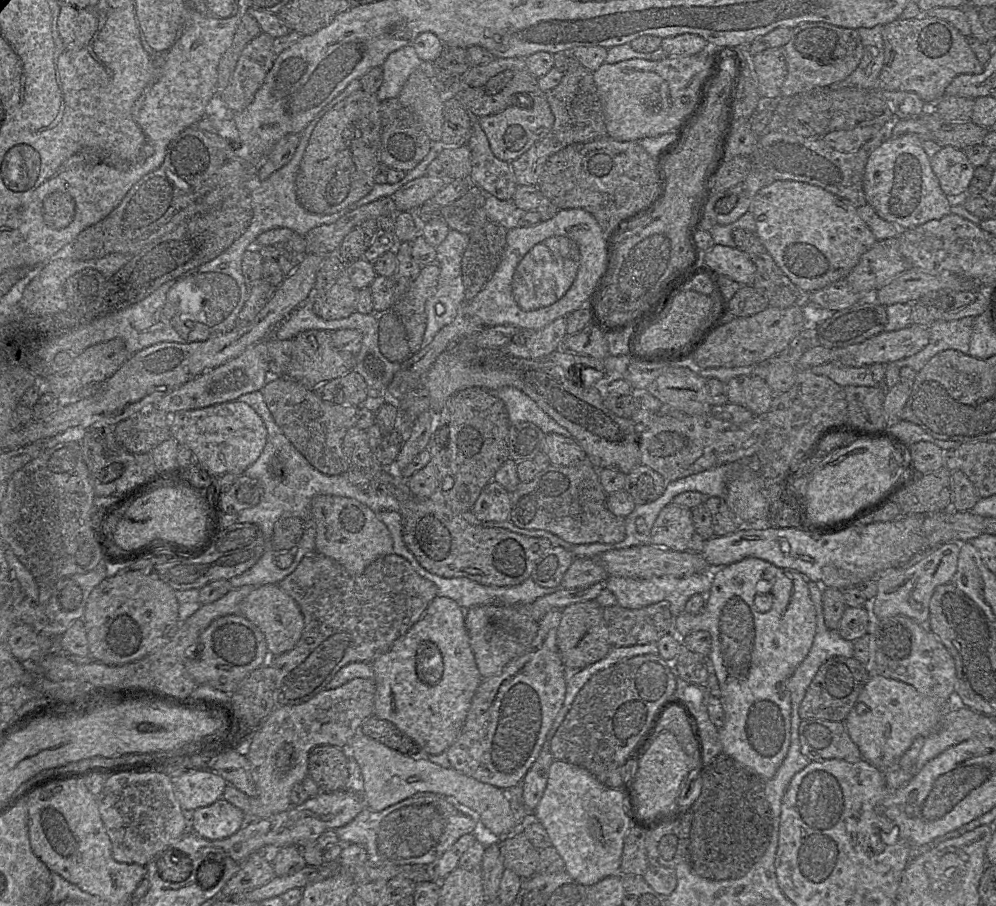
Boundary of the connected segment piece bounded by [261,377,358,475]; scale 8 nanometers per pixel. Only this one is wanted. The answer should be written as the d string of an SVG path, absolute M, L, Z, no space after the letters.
M286 377L270 378L261 393L277 426L314 468L326 475L341 475L350 467L342 441L347 430L356 425L358 407L323 401L313 389Z

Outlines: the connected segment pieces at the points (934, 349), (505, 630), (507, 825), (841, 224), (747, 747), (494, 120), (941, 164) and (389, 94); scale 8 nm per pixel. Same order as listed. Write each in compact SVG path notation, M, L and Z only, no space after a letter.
M975 317L949 321L936 320L929 328L929 343L915 355L893 363L899 368L907 366L918 372L941 351L953 349L968 354L974 322Z
M488 604L465 610L465 626L482 679L499 674L516 657L526 653L538 631L539 622L520 614L516 607Z
M360 732L350 740L347 750L361 768L366 806L373 811L382 811L417 793L433 793L452 798L459 807L475 811L480 827L497 837L511 835L519 829L520 817L511 808L505 790L478 781L453 767L443 768L428 759L402 754Z
M770 182L756 193L748 211L753 215L755 233L763 246L803 293L845 279L861 256L877 242L857 208L848 200L805 182Z
M747 557L722 568L715 568L711 570L711 575L712 584L706 595L706 602L703 609L697 614L683 612L676 617L674 619L674 633L679 638L683 638L692 632L701 630L707 631L711 635L712 644L707 659L719 682L720 702L725 713L724 724L719 728L719 739L722 743L722 752L728 754L741 765L755 772L762 780L766 781L775 775L790 745L792 707L790 691L787 688L787 680L809 653L815 636L816 614L810 598L808 588L809 581L796 570L780 568L770 562L754 557Z
M545 93L530 94L530 97L532 96L532 100L528 98L528 104L532 104L528 109L524 108L526 106L510 106L498 114L478 118L478 123L488 139L490 149L497 159L505 162L515 160L526 152L535 142L545 137L551 130L554 123L554 116L545 98Z
M953 146L941 147L930 163L941 189L952 201L967 195L975 167L963 150Z
M413 45L404 46L392 52L381 68L383 82L376 92L380 102L397 98L411 73L417 69L422 70L434 83L436 82L434 64L420 59Z

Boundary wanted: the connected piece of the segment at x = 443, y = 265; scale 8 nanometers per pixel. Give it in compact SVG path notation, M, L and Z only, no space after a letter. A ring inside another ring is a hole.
M449 229L446 238L436 246L435 262L440 268L439 281L435 293L425 303L426 329L423 335L422 347L431 343L435 335L446 325L450 324L458 314L466 301L462 279L461 262L463 253L469 243L469 236L459 231ZM441 303L445 306L445 312L437 315L435 306Z

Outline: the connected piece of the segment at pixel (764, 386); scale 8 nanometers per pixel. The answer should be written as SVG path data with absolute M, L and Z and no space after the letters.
M740 375L725 385L728 402L750 410L754 416L764 417L769 411L774 392L765 379L755 375Z

